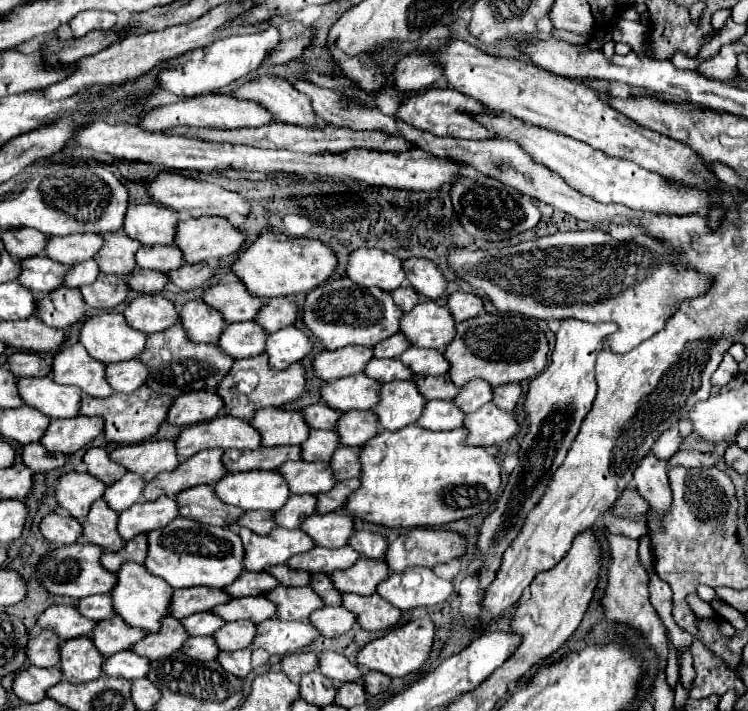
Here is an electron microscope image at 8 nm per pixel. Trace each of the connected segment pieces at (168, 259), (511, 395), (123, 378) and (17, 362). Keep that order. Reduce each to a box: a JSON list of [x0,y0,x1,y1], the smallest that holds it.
[[136,245,184,271],[492,383,522,411],[108,359,148,393],[8,351,52,377]]

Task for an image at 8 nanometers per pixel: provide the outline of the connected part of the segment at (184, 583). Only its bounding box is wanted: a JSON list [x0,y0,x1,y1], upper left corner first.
[144,517,244,589]

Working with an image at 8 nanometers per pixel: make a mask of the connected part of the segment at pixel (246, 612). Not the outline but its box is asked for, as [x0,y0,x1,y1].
[214,595,276,624]

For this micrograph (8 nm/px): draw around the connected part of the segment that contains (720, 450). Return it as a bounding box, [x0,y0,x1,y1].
[667,440,728,470]

